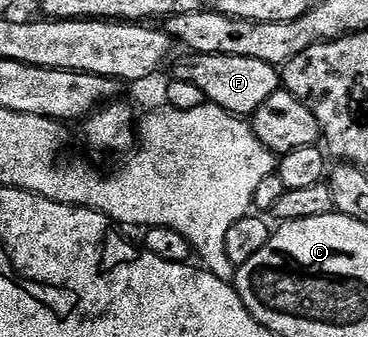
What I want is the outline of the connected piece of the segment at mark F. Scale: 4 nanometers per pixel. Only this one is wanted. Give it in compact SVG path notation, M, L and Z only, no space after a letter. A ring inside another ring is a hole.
M184 53L184 58L175 66L175 78L189 80L197 84L201 92L207 94L210 105L220 106L236 116L250 116L281 88L280 71L265 60L253 60L249 56L229 56L228 54Z

